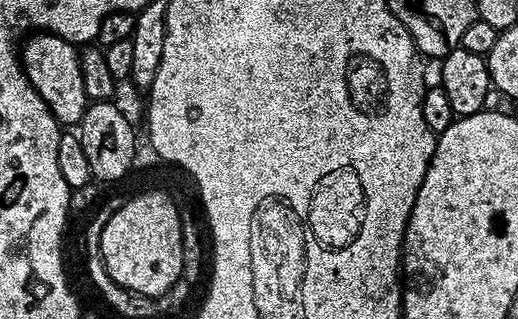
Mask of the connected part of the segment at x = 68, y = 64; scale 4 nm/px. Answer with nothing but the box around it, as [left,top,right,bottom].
[19,31,90,126]

